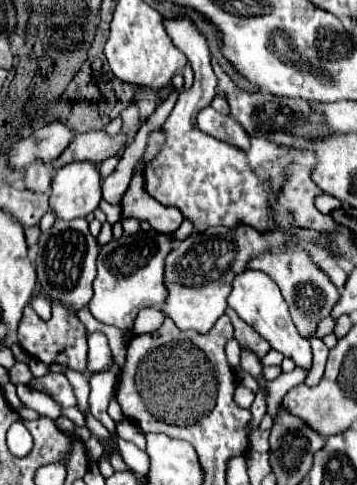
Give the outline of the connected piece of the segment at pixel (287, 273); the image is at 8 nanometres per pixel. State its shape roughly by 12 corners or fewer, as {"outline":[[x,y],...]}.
{"outline":[[289,241],[247,269],[281,289],[301,337],[329,317],[339,291],[309,253]]}

